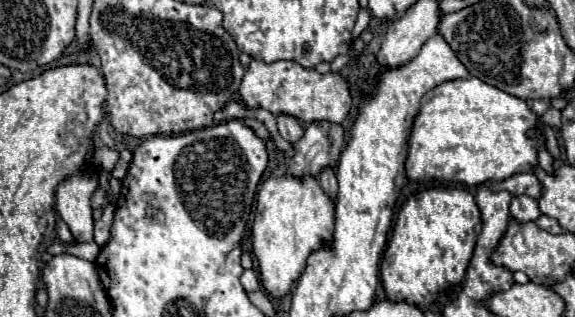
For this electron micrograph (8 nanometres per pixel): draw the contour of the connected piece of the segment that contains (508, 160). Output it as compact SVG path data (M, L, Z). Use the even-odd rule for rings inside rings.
M477 77L453 79L431 89L421 101L421 113L415 119L409 155L405 161L407 177L413 181L453 181L465 187L477 187L487 181L501 181L521 171L531 171L539 165L537 153L539 145L545 143L545 133L539 127L539 117L531 111L525 99L513 97L493 85L479 81ZM529 131L535 131L535 137L529 137Z

